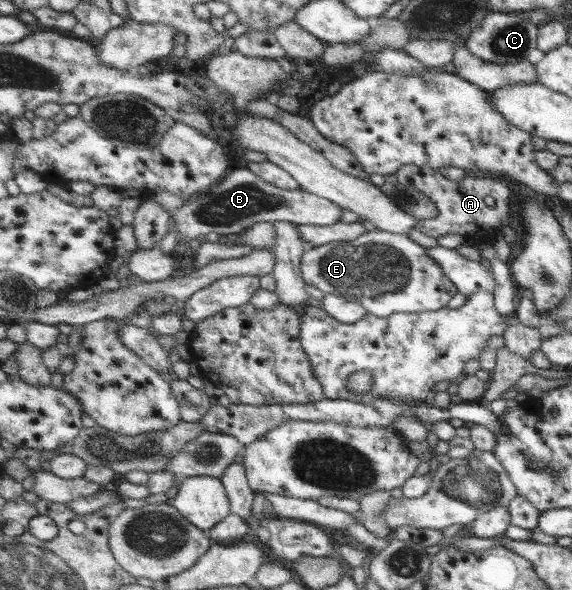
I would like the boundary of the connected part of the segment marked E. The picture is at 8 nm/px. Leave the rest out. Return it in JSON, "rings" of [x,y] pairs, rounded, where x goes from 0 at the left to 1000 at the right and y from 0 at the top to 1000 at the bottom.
{"rings":[[[659,388],[619,408],[593,408],[538,420],[526,461],[537,481],[568,498],[628,512],[664,537],[691,531],[738,531],[771,525],[802,495],[774,451],[715,398]]]}

